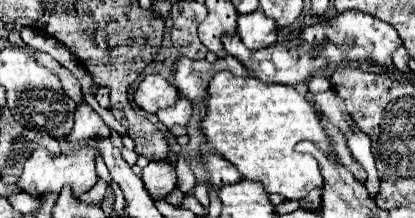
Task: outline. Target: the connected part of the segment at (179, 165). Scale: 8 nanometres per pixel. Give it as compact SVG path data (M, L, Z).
M178 154L178 160L176 160L176 174L178 174L178 188L184 192L184 194L190 194L192 188L194 188L194 172L186 160L184 154Z

